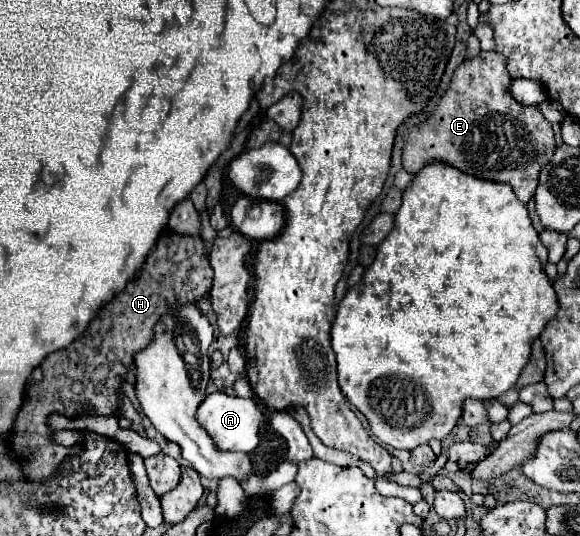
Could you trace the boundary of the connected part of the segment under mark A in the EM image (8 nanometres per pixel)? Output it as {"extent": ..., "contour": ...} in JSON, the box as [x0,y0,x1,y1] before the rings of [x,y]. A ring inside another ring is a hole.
{"extent":[197,392,267,452],"contour":[[[225,392],[209,394],[197,410],[197,420],[221,450],[233,450],[233,452],[255,450],[261,444],[267,428],[265,414],[261,412],[261,408],[253,398],[239,398]]]}

